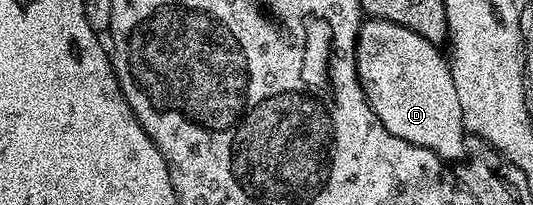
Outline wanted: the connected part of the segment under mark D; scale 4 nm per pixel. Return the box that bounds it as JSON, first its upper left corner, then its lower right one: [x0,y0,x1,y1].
[357,18,467,161]

